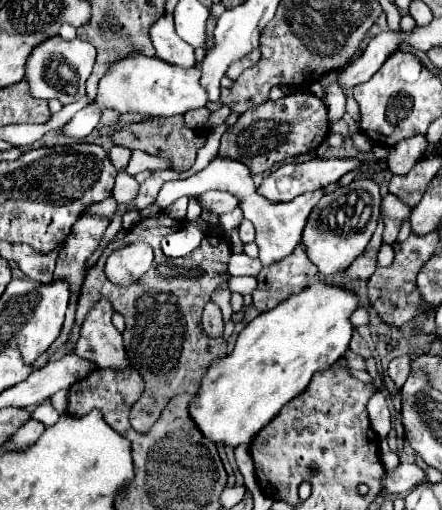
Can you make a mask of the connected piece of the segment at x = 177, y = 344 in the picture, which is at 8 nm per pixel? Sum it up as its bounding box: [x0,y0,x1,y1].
[75,213,231,431]

